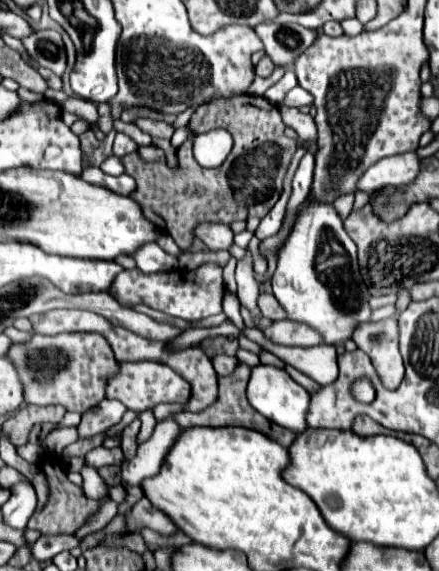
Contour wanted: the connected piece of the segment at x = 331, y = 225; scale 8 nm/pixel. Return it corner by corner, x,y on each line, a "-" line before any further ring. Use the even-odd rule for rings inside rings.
309,203
297,213
293,231
279,251
279,263
271,283
273,295
289,313
289,319
315,327
325,343
339,345
351,339
357,325
369,321
371,295
361,285
357,247
343,229
343,221
335,215
333,205

